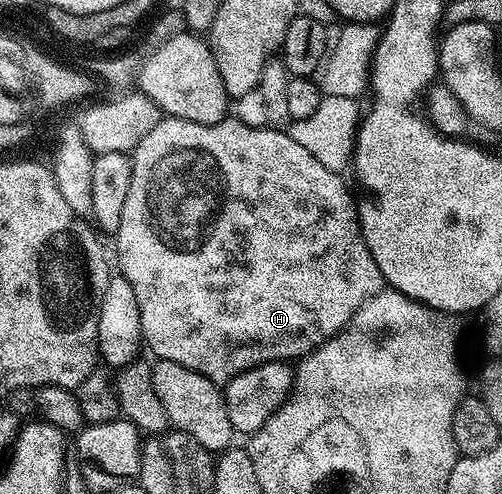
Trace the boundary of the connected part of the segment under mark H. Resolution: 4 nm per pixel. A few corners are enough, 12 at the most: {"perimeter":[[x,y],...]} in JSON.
{"perimeter":[[291,133],[141,138],[118,275],[146,351],[215,384],[385,288]]}

